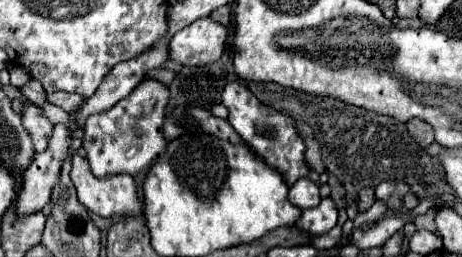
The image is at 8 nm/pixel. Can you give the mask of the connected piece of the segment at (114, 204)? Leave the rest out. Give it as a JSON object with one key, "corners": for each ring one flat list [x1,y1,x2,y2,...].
{"corners":[[74,138,71,142,71,148,73,149,71,181,73,181,75,189,77,189,77,199,79,199,79,203,81,203,87,211,91,211,91,213,95,213,95,215,101,215,101,217,141,215,141,213,143,213,143,203,137,199,137,189,135,189,133,177,131,177,131,175,107,175,107,177,103,177,103,179,93,177,87,159,83,159,83,157,77,155,80,146,81,141]]}

